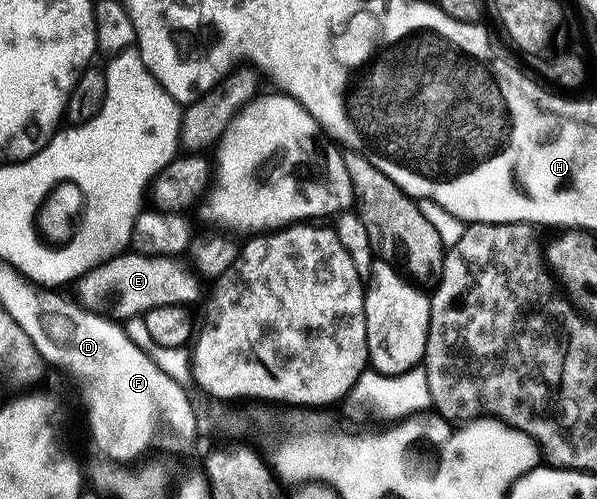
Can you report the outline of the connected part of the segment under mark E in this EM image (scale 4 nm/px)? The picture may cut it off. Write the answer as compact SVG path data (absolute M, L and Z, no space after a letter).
M124 251L118 253L115 257L110 257L105 263L101 263L97 267L93 267L88 273L83 274L78 281L74 282L73 289L75 289L74 296L77 298L79 304L85 306L89 311L101 314L102 317L110 317L112 321L118 321L120 323L127 322L130 317L142 317L144 313L153 311L153 307L165 307L166 305L185 305L190 306L191 301L195 301L199 297L199 284L201 284L200 278L196 276L194 272L191 272L185 265L183 267L182 260L174 257L150 257L144 253L136 253L134 251Z

